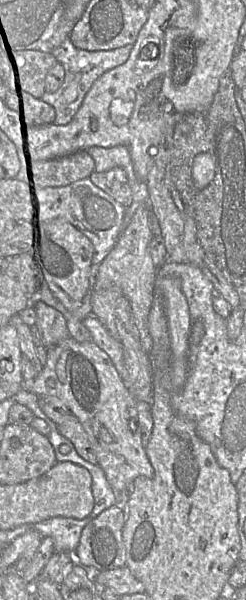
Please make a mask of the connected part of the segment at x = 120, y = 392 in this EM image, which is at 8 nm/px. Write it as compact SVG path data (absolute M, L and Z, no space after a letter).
M69 337L47 349L44 368L32 380L22 382L22 388L38 396L57 397L69 408L86 431L96 453L98 465L115 491L132 489L134 480L139 476L148 478L154 476L154 468L142 445L137 401L125 386L110 356L93 341L78 342L73 337Z

